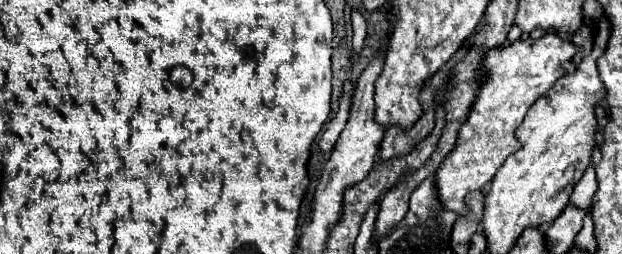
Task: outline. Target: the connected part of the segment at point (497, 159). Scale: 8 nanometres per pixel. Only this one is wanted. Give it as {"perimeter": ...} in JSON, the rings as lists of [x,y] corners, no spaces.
{"perimeter":[[[545,34],[537,40],[517,40],[503,46],[503,50],[499,48],[487,52],[483,66],[489,76],[483,80],[471,114],[459,130],[453,152],[441,162],[435,172],[439,200],[445,208],[461,216],[469,214],[469,206],[465,204],[467,192],[485,188],[501,164],[507,160],[507,156],[521,148],[519,140],[515,138],[515,130],[523,122],[527,110],[565,74],[563,64],[571,62],[579,52],[581,46],[575,46],[571,40],[563,40],[557,34]]]}

